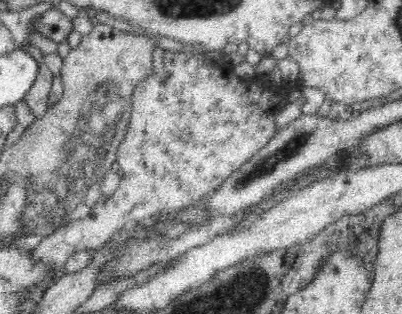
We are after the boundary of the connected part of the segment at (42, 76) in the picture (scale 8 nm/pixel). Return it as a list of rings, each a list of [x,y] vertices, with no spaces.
[[[38,47],[31,48],[30,55],[37,61],[39,70],[35,82],[33,82],[33,86],[27,92],[24,100],[26,100],[36,120],[42,120],[51,106],[49,100],[54,74],[49,71],[47,64],[41,64],[43,56]]]

